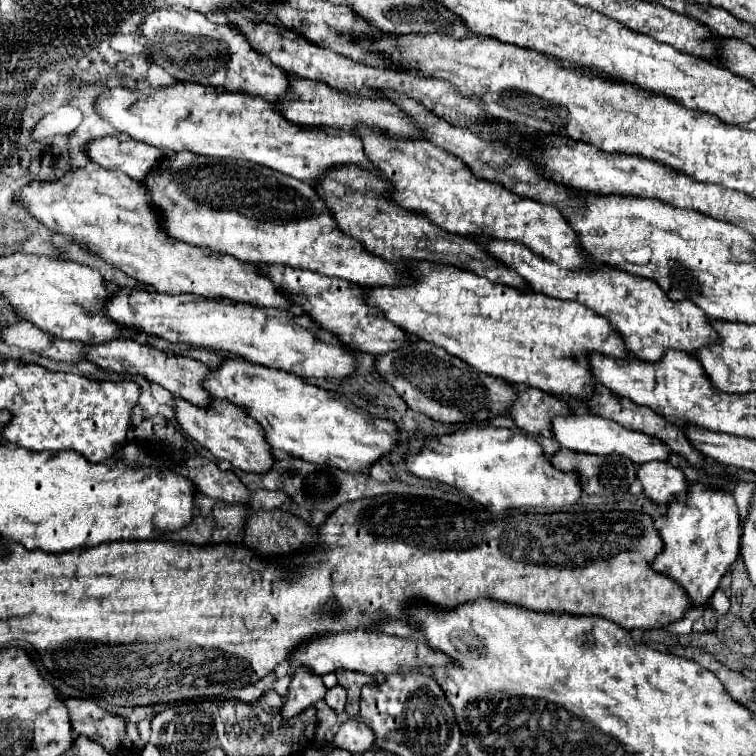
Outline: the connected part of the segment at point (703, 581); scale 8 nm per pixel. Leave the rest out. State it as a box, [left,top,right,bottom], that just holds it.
[652,483,742,607]

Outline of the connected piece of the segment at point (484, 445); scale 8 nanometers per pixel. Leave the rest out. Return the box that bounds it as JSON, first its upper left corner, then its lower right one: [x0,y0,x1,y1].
[406,427,582,515]

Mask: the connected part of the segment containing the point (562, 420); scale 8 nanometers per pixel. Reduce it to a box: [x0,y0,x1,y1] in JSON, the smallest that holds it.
[552,415,670,465]

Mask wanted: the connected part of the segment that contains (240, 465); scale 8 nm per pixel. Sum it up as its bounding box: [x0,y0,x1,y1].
[176,399,276,473]

